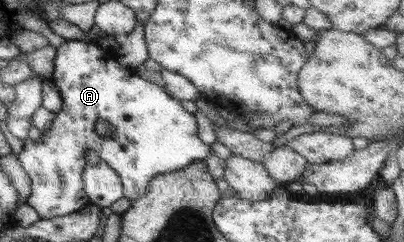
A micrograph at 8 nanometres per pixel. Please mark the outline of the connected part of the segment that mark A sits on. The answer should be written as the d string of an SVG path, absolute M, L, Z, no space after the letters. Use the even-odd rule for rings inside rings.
M66 40L57 48L51 79L62 97L61 111L54 113L55 118L51 127L44 130L40 139L25 139L23 151L17 155L32 185L28 205L34 207L40 219L68 215L90 204L82 179L82 170L86 166L86 149L96 151L102 161L116 170L122 182L124 197L130 201L144 196L150 190L148 182L155 175L184 169L190 163L202 161L210 155L210 146L198 137L198 123L193 113L186 111L181 103L173 99L160 85L151 83L135 71L122 67L115 53L103 49L97 43ZM100 119L110 123L114 129L112 136L100 136L95 130L96 121Z

